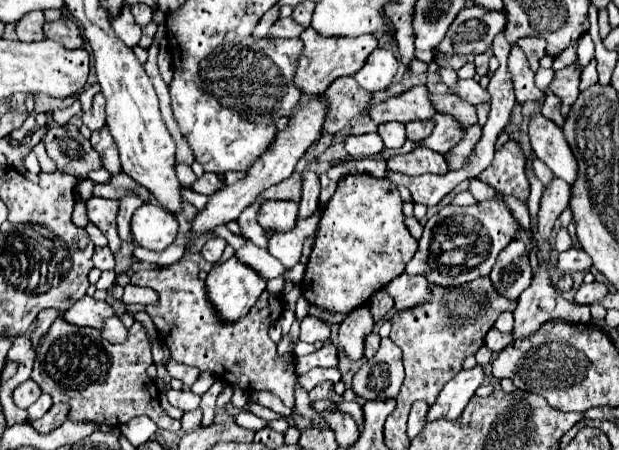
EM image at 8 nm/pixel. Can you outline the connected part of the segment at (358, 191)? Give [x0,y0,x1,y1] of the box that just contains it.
[301,174,417,314]

